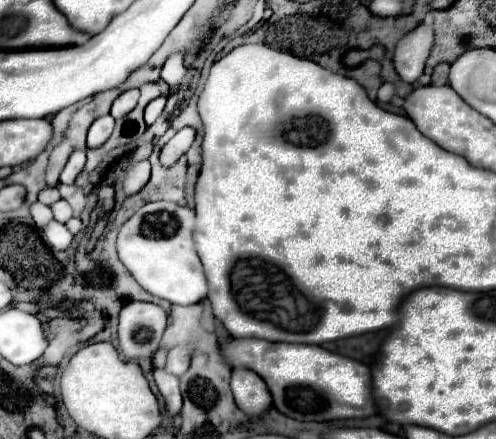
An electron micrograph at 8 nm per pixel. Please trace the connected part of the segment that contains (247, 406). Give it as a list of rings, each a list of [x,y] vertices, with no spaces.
[[[234,369],[230,387],[234,399],[238,401],[238,407],[242,407],[242,411],[246,411],[248,415],[260,415],[272,405],[270,391],[266,391],[266,383],[262,383],[262,377],[250,369]]]

